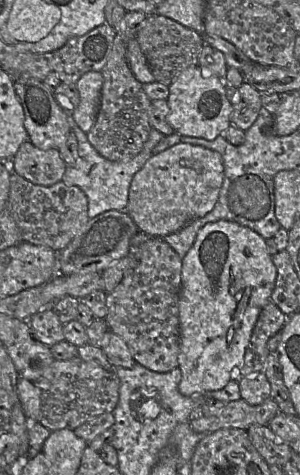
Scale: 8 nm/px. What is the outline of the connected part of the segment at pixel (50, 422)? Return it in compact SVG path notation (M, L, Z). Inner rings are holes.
M76 356L54 360L38 379L31 381L40 390L38 422L50 431L78 427L93 416L110 413L119 398L119 379L115 372L105 370Z

